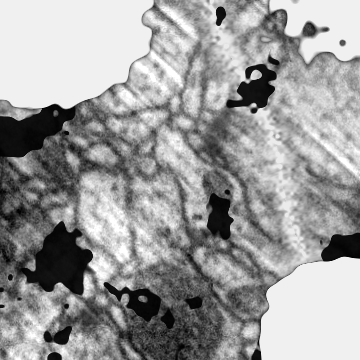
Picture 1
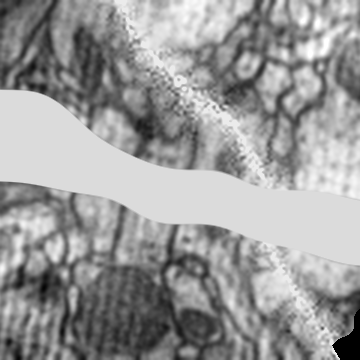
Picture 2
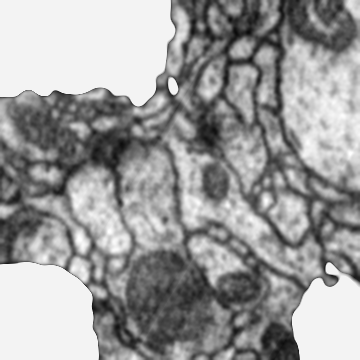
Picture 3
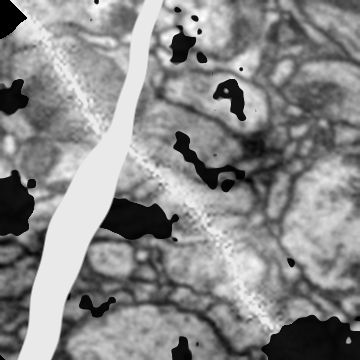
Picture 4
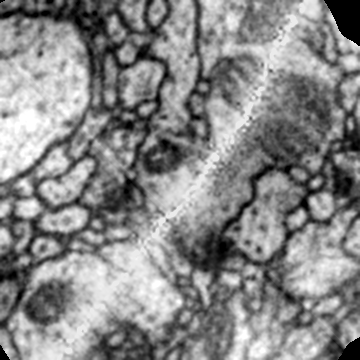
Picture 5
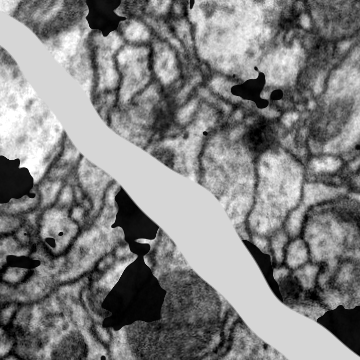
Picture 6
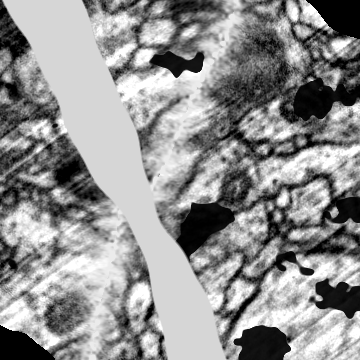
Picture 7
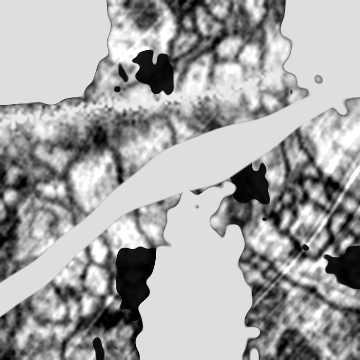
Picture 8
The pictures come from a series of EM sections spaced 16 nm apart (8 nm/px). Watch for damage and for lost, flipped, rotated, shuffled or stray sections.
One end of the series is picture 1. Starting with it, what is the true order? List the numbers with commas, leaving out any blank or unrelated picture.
1, 2, 4, 6, 3, 8, 7, 5

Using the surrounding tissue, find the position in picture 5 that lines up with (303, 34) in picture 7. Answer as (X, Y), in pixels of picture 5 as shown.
(327, 49)

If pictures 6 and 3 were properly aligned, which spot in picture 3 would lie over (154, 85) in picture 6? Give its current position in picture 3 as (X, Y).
(220, 100)

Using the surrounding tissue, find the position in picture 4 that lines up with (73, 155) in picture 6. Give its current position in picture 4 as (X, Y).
(179, 292)

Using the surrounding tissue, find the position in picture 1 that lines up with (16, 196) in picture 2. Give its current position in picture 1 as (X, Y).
(24, 243)

